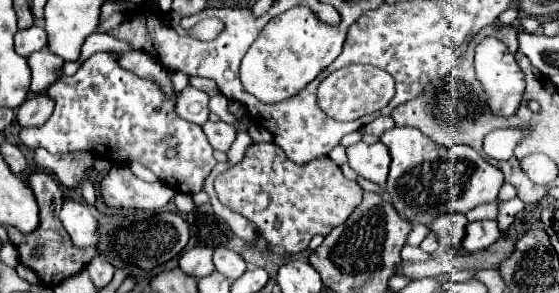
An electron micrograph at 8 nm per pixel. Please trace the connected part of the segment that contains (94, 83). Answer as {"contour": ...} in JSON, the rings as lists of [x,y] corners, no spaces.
{"contour":[[[113,53],[91,55],[75,75],[61,77],[47,89],[47,97],[55,101],[53,115],[41,127],[21,127],[19,139],[29,149],[47,149],[49,153],[69,153],[69,151],[91,151],[99,159],[107,159],[117,165],[127,165],[127,161],[137,161],[149,167],[161,181],[179,193],[199,193],[203,189],[205,177],[215,167],[213,147],[209,145],[205,133],[199,125],[181,119],[175,113],[177,97],[167,97],[163,89],[151,79],[141,79],[123,71],[117,65]]]}

